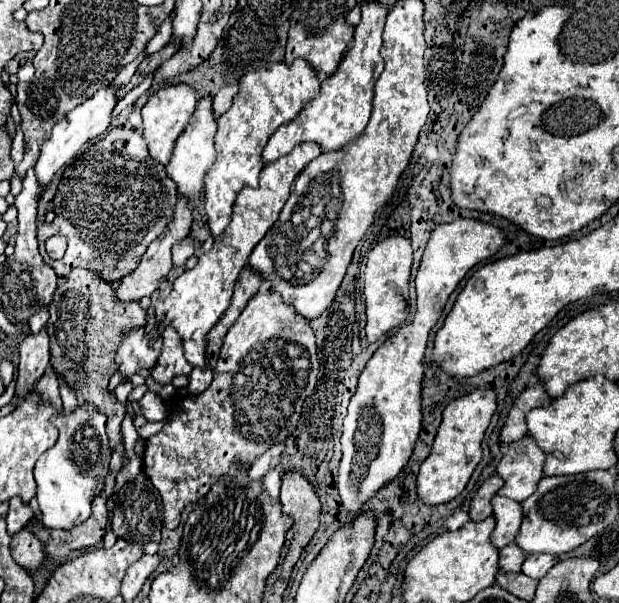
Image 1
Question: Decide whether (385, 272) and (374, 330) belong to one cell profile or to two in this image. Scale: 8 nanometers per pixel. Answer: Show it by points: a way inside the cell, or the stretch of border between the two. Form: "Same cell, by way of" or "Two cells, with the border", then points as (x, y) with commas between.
Same cell, by way of (373, 309)

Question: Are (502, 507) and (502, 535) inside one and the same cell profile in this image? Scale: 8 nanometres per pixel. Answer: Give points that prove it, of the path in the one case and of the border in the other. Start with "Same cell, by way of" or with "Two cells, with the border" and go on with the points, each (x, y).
Same cell, by way of (502, 521)

